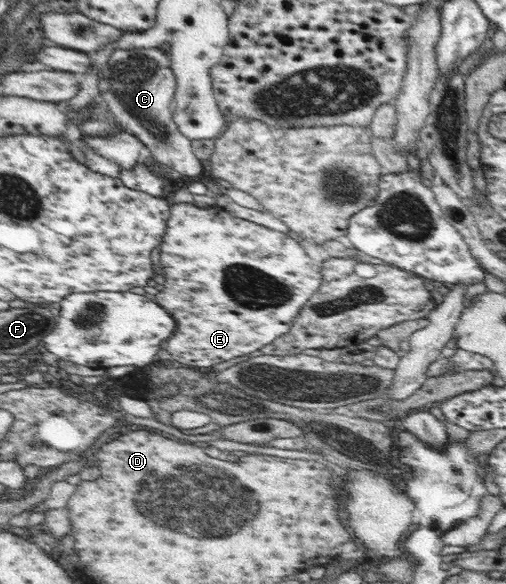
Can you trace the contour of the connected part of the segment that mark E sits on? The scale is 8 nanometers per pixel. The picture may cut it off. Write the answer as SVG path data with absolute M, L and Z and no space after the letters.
M178 203L171 206L166 232L160 243L160 262L165 273L164 289L162 290L164 296L160 296L162 298L161 305L172 314L174 314L174 310L178 310L178 314L173 316L177 324L174 332L162 346L164 346L164 350L168 350L171 354L171 358L176 365L192 367L197 370L207 371L210 367L220 364L224 360L232 360L232 358L244 356L244 354L248 355L255 350L264 348L266 344L270 344L276 338L281 337L282 334L286 334L290 330L294 318L300 314L300 310L310 300L310 296L323 283L322 274L320 273L321 265L310 258L304 251L302 244L290 237L288 233L266 228L266 226L250 222L250 220L236 218L216 204L206 208L198 207L194 203Z

